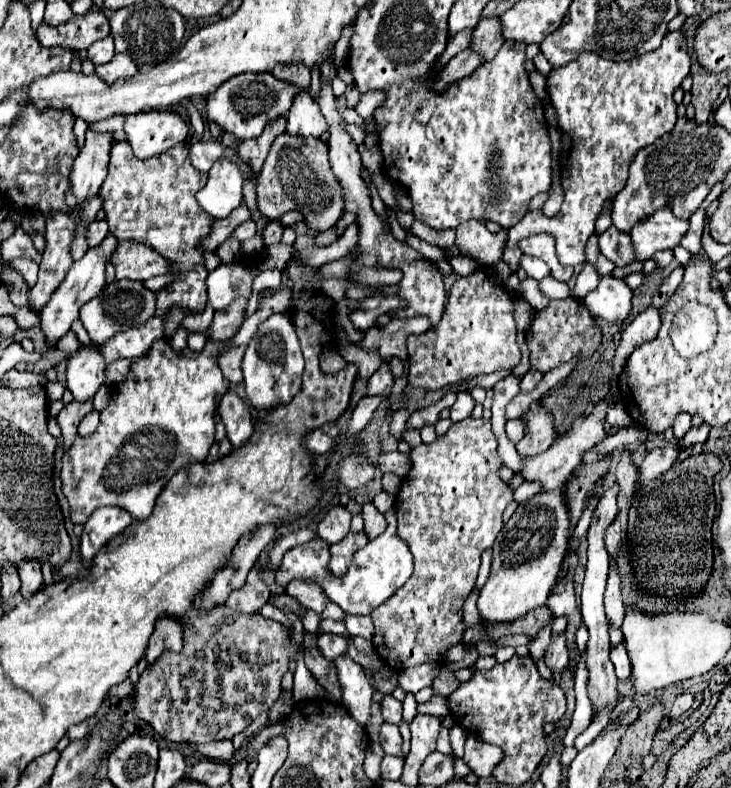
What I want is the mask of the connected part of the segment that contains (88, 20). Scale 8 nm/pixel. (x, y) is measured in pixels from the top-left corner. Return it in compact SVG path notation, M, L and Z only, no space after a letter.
M86 12L84 16L76 16L60 26L40 24L36 38L42 46L64 46L70 50L84 50L92 42L110 34L110 24L106 14Z

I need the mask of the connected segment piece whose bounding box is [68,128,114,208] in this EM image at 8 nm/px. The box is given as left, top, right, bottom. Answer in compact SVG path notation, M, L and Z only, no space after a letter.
M92 128L86 130L86 142L74 160L74 168L70 174L72 190L68 192L70 208L80 204L82 200L98 194L106 172L108 172L108 160L110 150L114 144L114 134L98 134Z

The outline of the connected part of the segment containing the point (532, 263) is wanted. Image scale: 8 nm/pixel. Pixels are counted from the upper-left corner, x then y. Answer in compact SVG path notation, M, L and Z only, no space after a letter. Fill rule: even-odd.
M522 256L520 258L520 264L518 264L520 268L524 268L526 270L526 274L528 276L532 276L534 280L542 280L544 276L548 276L550 274L550 270L548 270L548 266L540 260L540 258L532 258L532 256Z

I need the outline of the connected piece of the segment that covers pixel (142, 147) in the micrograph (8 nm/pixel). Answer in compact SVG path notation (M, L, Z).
M148 110L126 116L126 140L134 156L152 158L188 138L188 124L170 110Z

